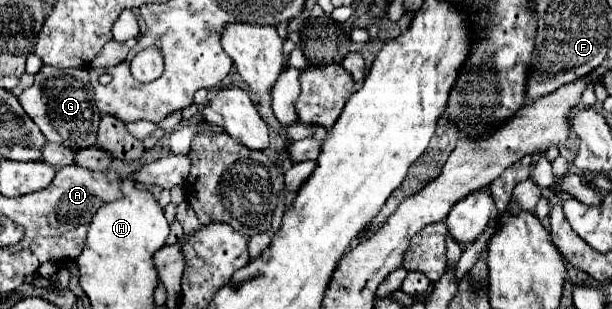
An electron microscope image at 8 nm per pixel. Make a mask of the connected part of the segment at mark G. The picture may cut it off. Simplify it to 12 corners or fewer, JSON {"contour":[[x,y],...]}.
{"contour":[[43,66],[19,96],[49,142],[95,146],[85,68]]}

